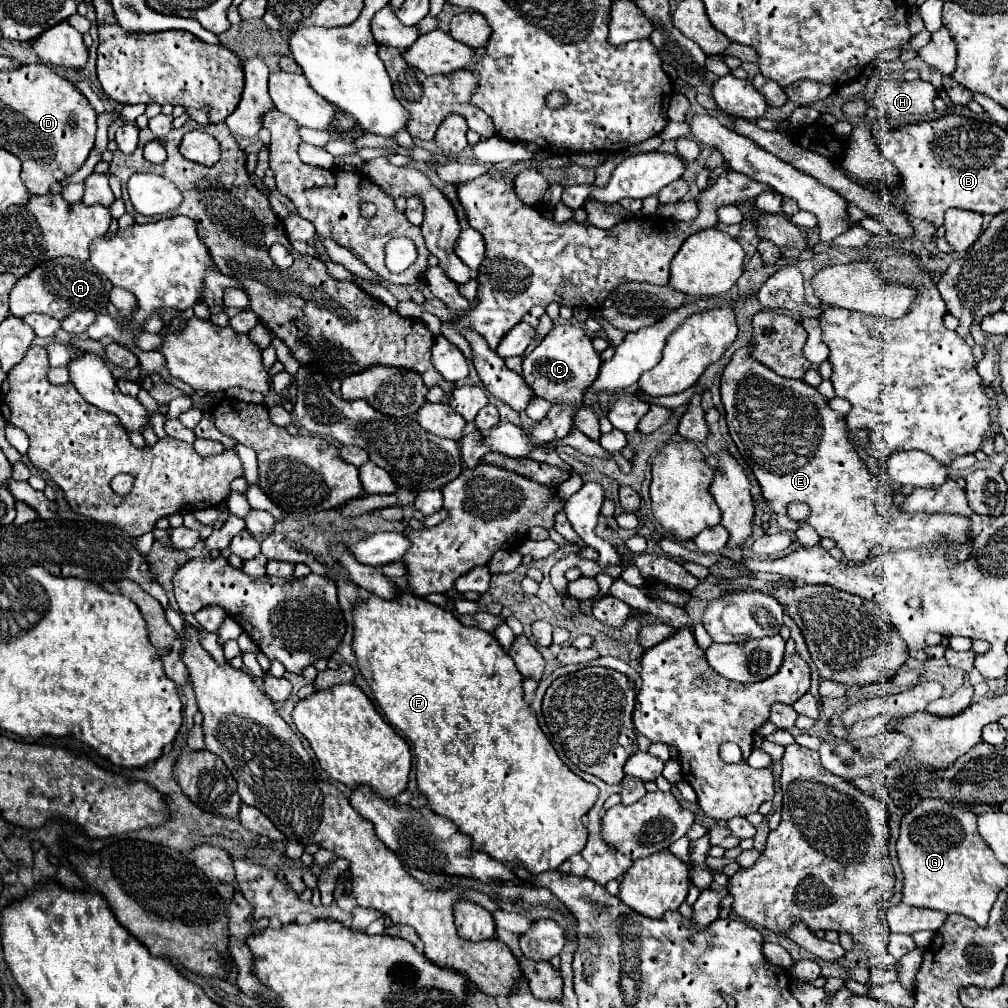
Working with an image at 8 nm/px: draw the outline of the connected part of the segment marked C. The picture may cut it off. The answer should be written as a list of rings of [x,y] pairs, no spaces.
[[[562,324],[562,326],[552,328],[546,334],[546,338],[528,356],[524,356],[522,378],[534,390],[536,396],[540,396],[552,404],[560,404],[560,402],[576,404],[578,402],[576,414],[574,414],[574,424],[588,438],[598,440],[600,438],[598,418],[594,416],[594,412],[590,408],[584,408],[582,392],[596,380],[600,364],[602,364],[602,360],[600,360],[598,352],[592,348],[592,340],[584,334],[584,330],[574,324]]]

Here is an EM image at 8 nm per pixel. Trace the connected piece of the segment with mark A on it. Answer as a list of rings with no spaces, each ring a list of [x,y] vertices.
[[[54,258],[36,266],[32,272],[16,282],[10,294],[10,314],[22,318],[36,312],[48,314],[56,320],[64,320],[68,318],[68,314],[80,310],[102,314],[108,304],[110,288],[112,284],[90,262],[80,262],[76,258]]]

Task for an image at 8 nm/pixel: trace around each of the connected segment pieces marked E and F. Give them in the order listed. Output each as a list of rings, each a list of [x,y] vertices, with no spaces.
[[[752,344],[738,348],[730,364],[722,372],[722,404],[726,408],[726,420],[730,436],[738,446],[742,458],[750,464],[756,480],[762,486],[762,496],[770,504],[770,510],[776,512],[776,520],[782,530],[794,532],[800,522],[788,516],[788,506],[792,502],[804,502],[810,508],[806,524],[812,526],[820,538],[832,538],[838,548],[844,550],[844,556],[854,562],[862,562],[868,556],[868,550],[876,544],[888,544],[890,548],[916,548],[926,546],[928,542],[942,540],[944,536],[950,542],[966,542],[970,522],[960,516],[950,514],[904,514],[892,502],[892,488],[878,478],[870,476],[864,462],[856,454],[848,432],[844,416],[830,410],[828,398],[822,396],[816,388],[800,380],[782,378],[764,364],[752,358]]]
[[[398,588],[398,596],[392,600],[384,600],[378,598],[376,594],[370,594],[366,600],[358,600],[354,604],[352,610],[354,616],[354,638],[352,638],[352,652],[356,656],[358,668],[362,672],[362,676],[366,678],[368,686],[372,688],[386,720],[390,726],[394,726],[394,730],[398,730],[408,742],[414,744],[414,754],[416,754],[416,780],[418,780],[418,790],[428,798],[430,808],[452,820],[458,830],[466,836],[472,838],[472,848],[478,852],[486,852],[490,854],[494,860],[500,862],[520,862],[524,866],[528,866],[528,870],[532,874],[540,874],[546,870],[554,870],[558,868],[564,860],[568,860],[572,854],[580,852],[586,844],[586,826],[582,824],[582,816],[594,806],[596,798],[598,798],[598,788],[594,784],[584,782],[582,778],[578,778],[556,754],[554,746],[550,744],[550,740],[546,738],[546,734],[542,732],[536,712],[524,702],[524,692],[522,692],[522,674],[516,670],[512,658],[508,656],[508,652],[498,644],[498,640],[480,628],[472,628],[472,626],[464,626],[450,610],[440,608],[436,604],[430,604],[428,600],[412,594],[406,588]]]

